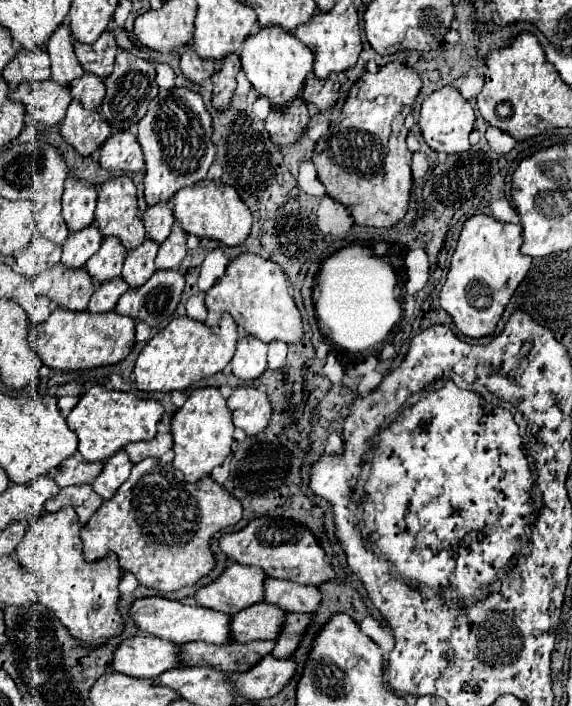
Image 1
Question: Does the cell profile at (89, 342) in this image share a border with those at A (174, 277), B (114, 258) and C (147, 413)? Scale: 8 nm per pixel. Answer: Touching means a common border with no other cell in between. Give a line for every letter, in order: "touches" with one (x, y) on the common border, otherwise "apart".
A: touches (124, 315)
B: apart
C: apart

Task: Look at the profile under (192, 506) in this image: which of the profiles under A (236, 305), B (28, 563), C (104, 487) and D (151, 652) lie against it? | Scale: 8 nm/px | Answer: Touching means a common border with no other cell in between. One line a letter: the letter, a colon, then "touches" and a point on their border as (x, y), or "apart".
A: apart
B: touches (97, 560)
C: touches (121, 484)
D: apart

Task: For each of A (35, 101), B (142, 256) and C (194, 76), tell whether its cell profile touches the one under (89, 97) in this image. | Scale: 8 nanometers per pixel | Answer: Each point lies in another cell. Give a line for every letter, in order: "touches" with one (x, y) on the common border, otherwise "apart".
A: touches (69, 93)
B: apart
C: apart

